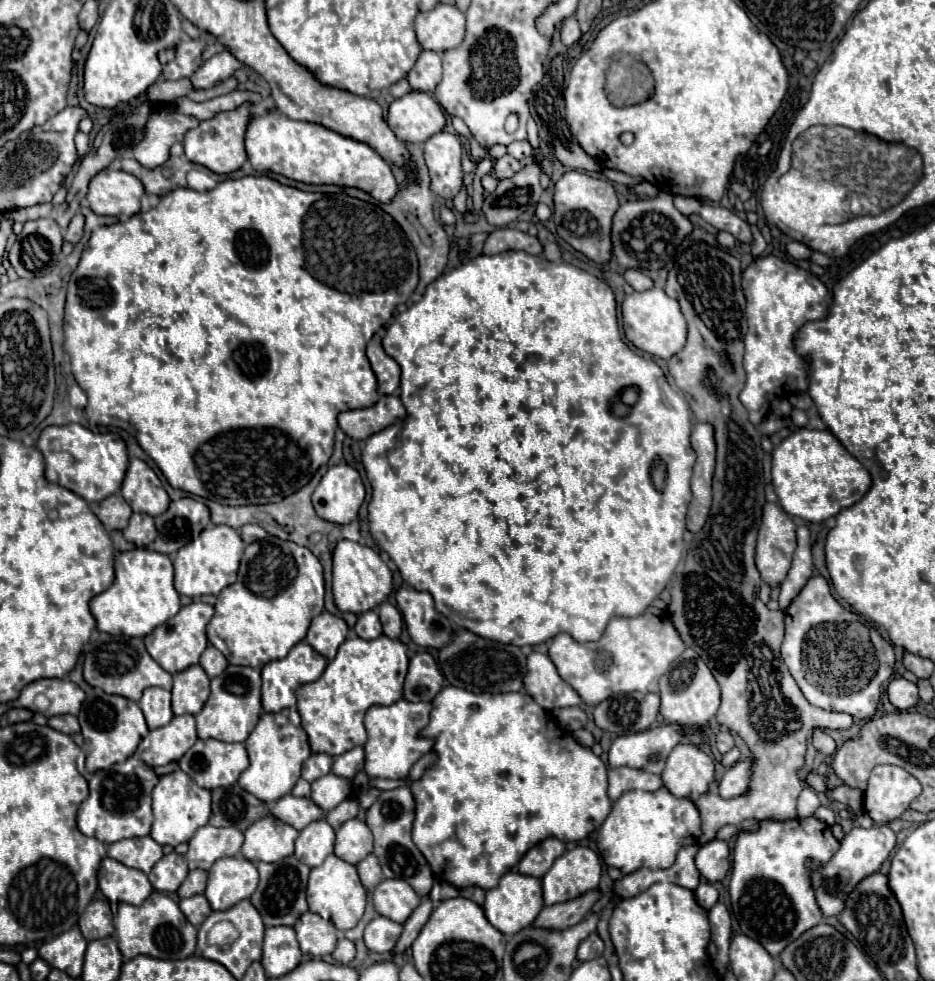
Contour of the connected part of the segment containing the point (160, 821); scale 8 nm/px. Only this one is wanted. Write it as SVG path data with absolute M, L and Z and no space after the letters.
M174 772L174 774L166 774L160 778L158 786L152 792L152 812L154 812L154 824L152 824L152 832L150 836L158 842L158 844L170 844L170 846L178 846L180 842L188 842L194 832L208 824L211 810L211 791L200 788L188 774L184 772Z

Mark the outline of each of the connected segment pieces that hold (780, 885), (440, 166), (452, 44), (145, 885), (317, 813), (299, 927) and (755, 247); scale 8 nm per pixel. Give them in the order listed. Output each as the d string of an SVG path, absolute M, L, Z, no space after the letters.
M794 818L794 820L764 820L760 830L756 832L742 832L736 838L734 846L734 862L732 862L732 876L730 876L730 900L732 912L740 924L742 934L760 942L768 954L778 960L780 952L800 938L812 926L824 922L822 910L816 904L816 894L812 888L812 870L822 868L830 862L830 858L840 848L840 842L834 838L828 824L820 822L818 818Z
M438 132L424 142L424 160L430 172L430 190L444 198L452 200L462 188L462 144L460 138L450 132Z
M438 4L428 12L418 12L416 36L424 50L444 52L456 48L464 38L464 14L454 4Z
M112 858L102 860L98 870L98 884L110 902L142 904L152 892L152 884L144 872L128 868Z
M292 794L282 796L272 808L270 814L290 826L294 826L296 830L302 830L304 826L308 826L314 820L324 818L324 810L316 808L316 804L312 804L310 798L296 798Z
M306 912L294 926L298 934L298 942L304 954L324 956L332 954L338 940L338 930L330 920L320 918L318 914Z
M751 226L753 233L753 242L751 244L751 254L753 260L756 260L760 254L764 252L767 247L767 242L764 237L761 235L760 230L758 229L758 234L754 234L754 226Z

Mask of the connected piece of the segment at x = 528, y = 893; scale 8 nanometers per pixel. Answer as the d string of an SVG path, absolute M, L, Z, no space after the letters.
M508 872L500 878L500 884L492 890L486 892L486 902L484 902L484 912L486 912L486 918L488 922L498 928L502 934L516 934L520 932L522 928L530 926L538 912L544 908L544 902L542 902L542 882L540 878L534 878L534 876L526 876L526 874L520 874L520 872Z

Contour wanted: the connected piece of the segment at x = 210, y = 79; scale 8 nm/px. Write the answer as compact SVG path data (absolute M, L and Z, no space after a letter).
M222 50L220 54L206 60L192 76L194 88L214 88L222 80L230 78L242 64L230 50Z

